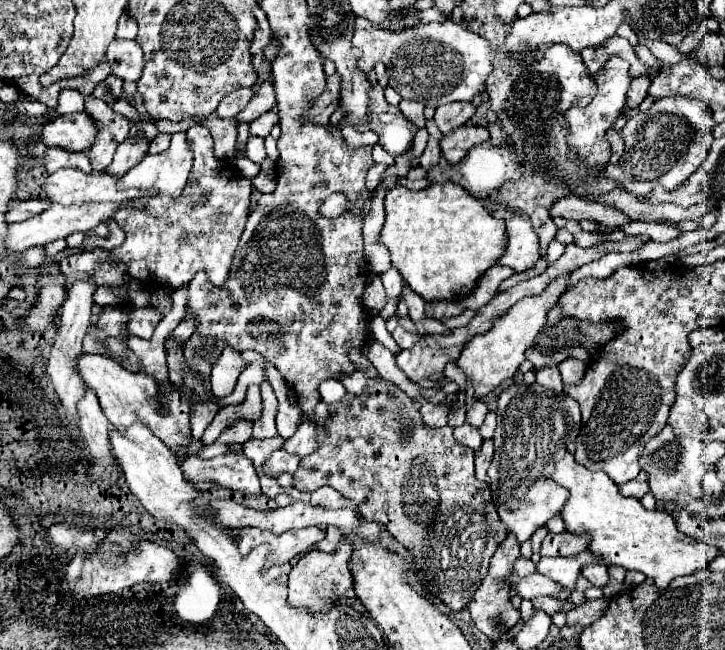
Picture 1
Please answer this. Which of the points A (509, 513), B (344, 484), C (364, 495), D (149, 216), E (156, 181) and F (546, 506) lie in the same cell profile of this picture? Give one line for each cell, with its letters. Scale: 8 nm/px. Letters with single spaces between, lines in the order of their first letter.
A F
B C
D
E

